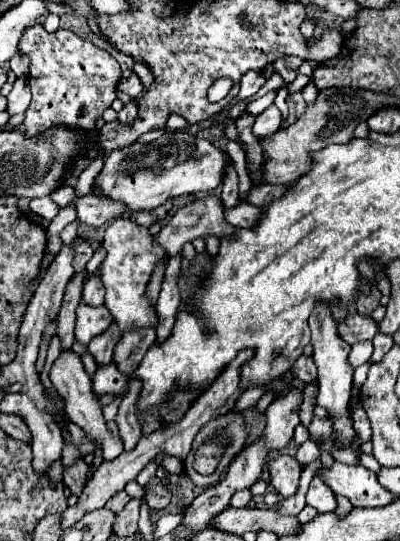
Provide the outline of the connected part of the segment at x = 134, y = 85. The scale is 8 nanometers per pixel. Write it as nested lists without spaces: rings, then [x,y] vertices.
[[[133,73],[133,75],[117,81],[117,91],[123,91],[123,93],[127,93],[127,95],[131,95],[131,97],[135,99],[135,97],[143,91],[143,83],[141,83],[141,79]]]

